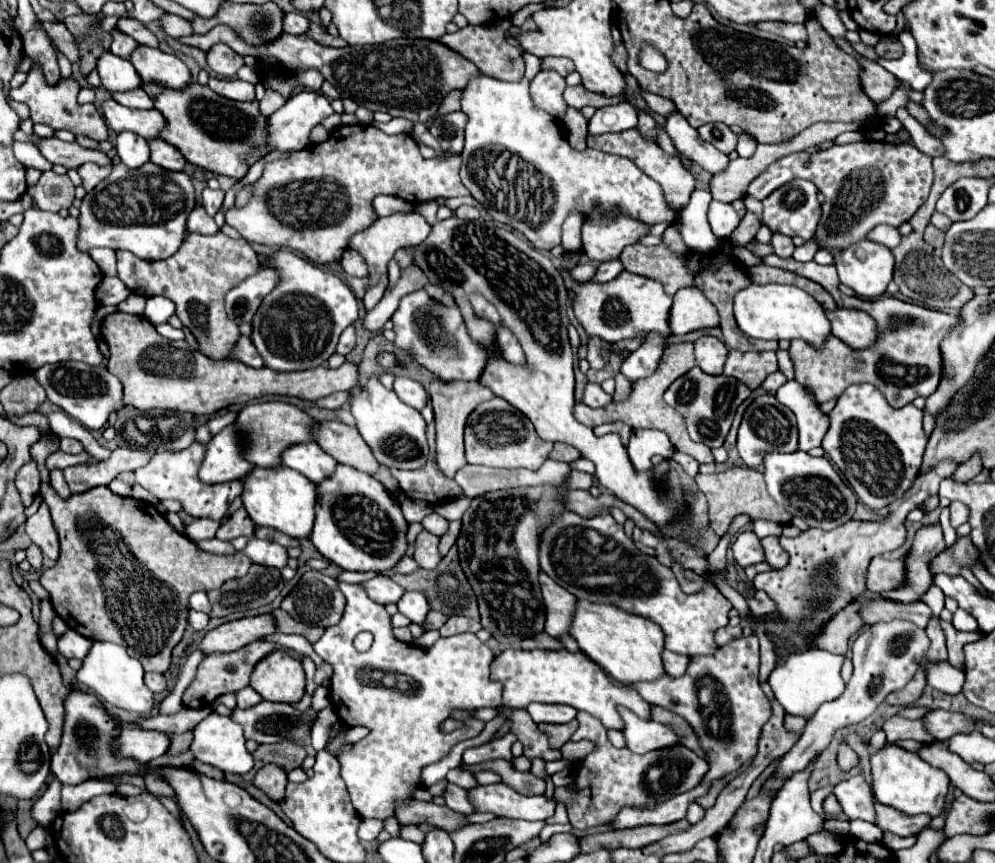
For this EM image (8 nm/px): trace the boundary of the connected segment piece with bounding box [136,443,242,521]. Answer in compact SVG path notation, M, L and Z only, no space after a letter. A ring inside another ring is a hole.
M192 443L188 449L184 449L180 453L170 453L170 451L156 453L148 465L144 465L136 471L136 483L140 487L144 487L146 491L150 491L160 501L178 499L184 505L184 511L192 517L208 517L208 519L220 521L226 515L228 505L238 497L238 493L242 493L242 489L240 489L238 481L224 483L224 485L200 483L196 473L198 473L200 461L204 459L204 449L206 447L200 443Z

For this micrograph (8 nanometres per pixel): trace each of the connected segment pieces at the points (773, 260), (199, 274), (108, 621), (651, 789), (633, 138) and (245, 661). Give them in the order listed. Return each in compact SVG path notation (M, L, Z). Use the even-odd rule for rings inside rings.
M768 255L762 259L770 267L786 269L796 275L802 275L806 279L812 279L820 283L836 301L838 307L856 307L860 311L870 313L878 325L878 337L872 347L868 349L852 349L840 339L830 335L824 341L822 349L814 349L802 339L792 341L790 345L790 357L794 361L796 369L796 381L802 383L804 387L810 387L816 393L816 399L820 403L828 401L830 397L842 395L842 391L850 383L872 383L882 391L886 401L894 407L900 409L908 403L912 403L916 397L930 397L942 379L942 351L940 343L948 335L948 331L960 323L960 317L956 315L946 315L940 311L932 311L922 305L914 303L904 303L896 297L878 297L876 301L860 299L860 297L848 297L840 293L838 285L838 273L834 265L818 265L814 261L808 263L798 263L796 259L782 259L778 255Z
M222 231L216 235L188 233L182 247L168 259L144 261L130 251L116 251L116 257L118 277L130 291L144 297L164 295L172 299L176 305L176 315L196 337L200 353L214 361L230 359L230 353L240 339L240 329L228 319L225 312L226 291L260 269L256 251L244 239L234 241Z
M44 435L36 445L32 445L32 459L36 459L36 463L40 465L40 477L42 477L42 495L44 495L44 501L48 503L50 507L50 513L52 513L52 521L56 525L56 531L60 535L60 559L56 561L56 565L52 569L46 569L40 577L40 583L42 587L50 593L50 599L52 599L52 605L56 609L56 613L66 621L66 625L70 629L76 629L80 635L84 637L92 637L92 639L98 639L98 641L112 641L112 643L118 643L118 645L124 645L124 649L128 651L128 655L136 657L144 671L156 671L156 673L164 673L168 671L170 667L170 661L172 661L172 649L180 643L182 635L184 635L184 629L186 629L186 617L188 617L188 597L194 593L194 591L212 591L212 589L218 589L224 581L228 579L238 579L238 577L244 577L250 569L250 561L244 553L232 553L232 555L216 555L216 553L208 553L208 551L202 551L196 543L192 543L186 535L178 533L166 519L164 515L160 515L156 511L154 505L146 503L146 501L138 501L138 499L132 499L132 497L120 497L116 493L112 493L108 487L96 487L96 489L90 489L88 493L80 493L80 495L72 495L70 499L62 499L50 485L48 481L48 471L46 471L46 457L58 449L58 437L56 435Z
M580 711L578 713L580 727L572 735L572 741L590 739L596 743L596 751L590 753L578 765L578 777L570 787L556 787L554 799L564 801L568 809L568 817L574 829L598 829L604 821L612 821L622 807L642 807L642 805L660 805L668 797L686 793L702 783L704 773L708 773L708 763L702 757L696 757L688 747L678 745L676 749L662 749L656 753L636 755L628 749L616 749L606 735L604 725L596 721L596 717ZM658 767L658 777L654 777Z
M628 129L624 133L588 135L586 145L590 149L598 149L598 151L604 151L604 153L610 153L610 155L620 155L620 157L626 157L626 159L634 161L638 169L642 169L648 177L652 177L654 181L658 181L662 185L662 191L664 191L664 197L666 197L666 203L670 205L670 209L680 211L688 205L690 195L694 191L694 177L690 175L690 171L684 169L684 165L678 157L668 155L660 145L652 145L652 141L644 141L640 137L640 133L636 133L636 129Z
M256 641L256 645L246 645L244 649L238 649L238 651L230 651L230 653L214 653L214 655L208 655L200 661L198 665L198 671L196 671L196 677L194 681L188 685L188 689L184 691L182 695L182 703L186 707L204 707L204 705L210 705L216 697L224 695L224 693L234 693L234 691L240 691L248 685L250 681L250 673L252 669L256 667L256 663L260 659L264 659L266 655L270 655L272 651L284 651L288 653L290 657L302 661L304 655L296 653L294 649L288 649L288 647L282 647L282 645L276 645L276 643L270 643L270 641Z

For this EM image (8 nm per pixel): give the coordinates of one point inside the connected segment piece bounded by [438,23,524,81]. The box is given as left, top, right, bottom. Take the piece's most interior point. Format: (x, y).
(486, 47)

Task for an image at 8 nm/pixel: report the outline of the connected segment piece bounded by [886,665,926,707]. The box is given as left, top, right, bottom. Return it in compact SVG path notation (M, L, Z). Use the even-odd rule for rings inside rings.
M920 665L918 667L918 671L916 671L916 675L912 677L912 681L904 687L904 689L900 689L900 691L896 691L896 693L890 693L888 697L886 697L886 701L890 703L890 705L912 705L912 703L916 703L916 699L922 695L922 691L924 691L924 687L926 687L926 671L924 671L924 665Z

